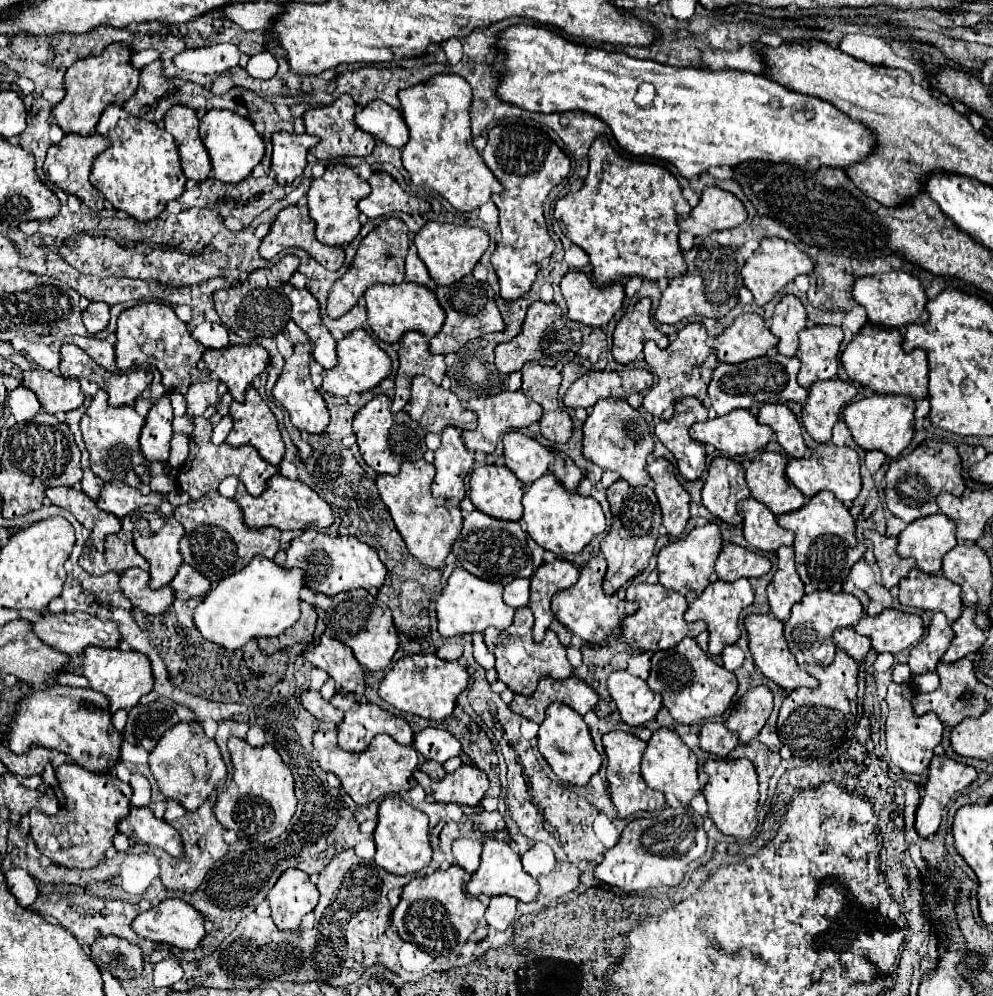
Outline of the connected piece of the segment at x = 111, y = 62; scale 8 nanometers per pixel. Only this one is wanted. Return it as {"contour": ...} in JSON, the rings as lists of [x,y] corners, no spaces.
{"contour":[[[118,42],[118,44],[110,44],[100,56],[90,56],[90,58],[82,58],[80,62],[74,62],[68,70],[66,70],[66,96],[60,104],[54,106],[52,116],[54,122],[68,134],[80,134],[80,136],[90,136],[104,112],[106,106],[110,104],[122,104],[126,102],[138,88],[138,76],[140,70],[132,66],[130,62],[132,50]]]}

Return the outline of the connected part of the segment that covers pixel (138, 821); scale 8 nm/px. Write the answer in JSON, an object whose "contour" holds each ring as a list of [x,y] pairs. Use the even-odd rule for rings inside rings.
{"contour":[[[150,806],[146,808],[130,808],[130,814],[118,822],[118,830],[124,832],[132,842],[148,842],[160,846],[170,856],[182,856],[184,848],[180,842],[180,834],[164,820],[158,820]]]}

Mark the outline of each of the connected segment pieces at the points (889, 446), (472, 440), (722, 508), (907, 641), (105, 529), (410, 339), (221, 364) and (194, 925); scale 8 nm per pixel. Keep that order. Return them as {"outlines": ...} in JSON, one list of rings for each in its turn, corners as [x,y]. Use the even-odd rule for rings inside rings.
{"outlines":[[[[874,394],[848,404],[842,410],[842,420],[852,432],[854,442],[864,450],[880,450],[890,458],[898,458],[914,436],[914,400],[894,394]]],[[[506,390],[506,392],[494,394],[494,396],[486,396],[486,398],[470,398],[466,402],[466,408],[478,414],[478,426],[472,432],[462,432],[462,440],[470,450],[486,452],[486,454],[494,452],[496,442],[504,432],[516,430],[516,428],[528,428],[532,422],[540,420],[540,416],[542,416],[542,406],[536,404],[534,400],[526,398],[522,394],[522,390],[518,390],[518,392]]],[[[714,458],[706,470],[700,496],[708,512],[730,526],[740,526],[742,518],[738,516],[736,504],[750,496],[742,464],[730,458]]],[[[882,610],[878,616],[864,616],[854,630],[862,636],[870,636],[874,652],[898,654],[922,638],[924,626],[916,614]]],[[[58,486],[58,488],[48,488],[46,496],[52,504],[66,508],[74,514],[74,518],[90,532],[90,540],[98,552],[104,550],[104,538],[120,530],[120,520],[114,514],[100,510],[96,502],[88,498],[84,492]]],[[[406,332],[400,338],[400,366],[396,372],[396,396],[392,400],[392,410],[400,412],[408,398],[410,398],[410,382],[414,376],[424,374],[432,378],[432,382],[438,386],[446,374],[444,356],[430,354],[428,340],[420,332]]],[[[228,346],[222,350],[206,350],[200,360],[200,368],[212,372],[220,382],[226,384],[228,392],[236,402],[242,402],[246,388],[252,380],[268,366],[268,352],[258,346]]],[[[182,898],[162,900],[158,906],[142,912],[132,928],[142,938],[180,950],[194,950],[206,934],[202,914],[198,914],[198,910],[194,912]]]]}

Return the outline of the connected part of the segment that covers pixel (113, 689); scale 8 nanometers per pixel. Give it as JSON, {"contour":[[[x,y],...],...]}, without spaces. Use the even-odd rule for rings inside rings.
{"contour":[[[88,646],[84,650],[82,674],[90,680],[90,688],[92,690],[102,692],[110,700],[110,710],[112,712],[116,712],[120,708],[130,710],[154,686],[150,660],[140,652],[122,652],[122,650],[112,650],[112,648],[106,650],[106,648]]]}

